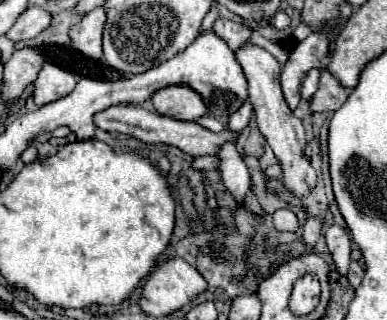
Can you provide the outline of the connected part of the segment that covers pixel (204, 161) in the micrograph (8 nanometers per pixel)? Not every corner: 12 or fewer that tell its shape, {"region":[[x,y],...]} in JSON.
{"region":[[200,156],[192,166],[196,170],[216,170],[218,156]]}

